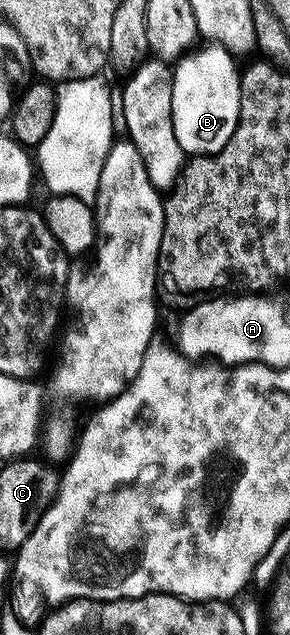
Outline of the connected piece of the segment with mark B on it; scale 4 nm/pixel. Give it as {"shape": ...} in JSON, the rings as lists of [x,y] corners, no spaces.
{"shape":[[[215,43],[182,57],[173,68],[171,123],[187,156],[211,156],[226,145],[237,127],[241,109],[240,69],[228,50]]]}

